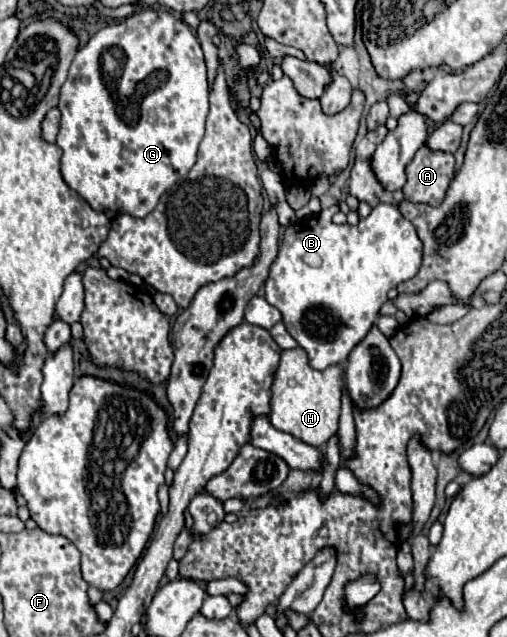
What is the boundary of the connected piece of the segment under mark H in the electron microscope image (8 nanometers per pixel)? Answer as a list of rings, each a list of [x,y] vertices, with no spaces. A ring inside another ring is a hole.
[[[300,346],[282,350],[280,364],[272,382],[272,398],[268,420],[276,430],[292,434],[294,438],[324,448],[326,442],[338,432],[340,418],[340,396],[342,396],[342,374],[340,366],[328,366],[326,370],[312,370],[308,356]]]

